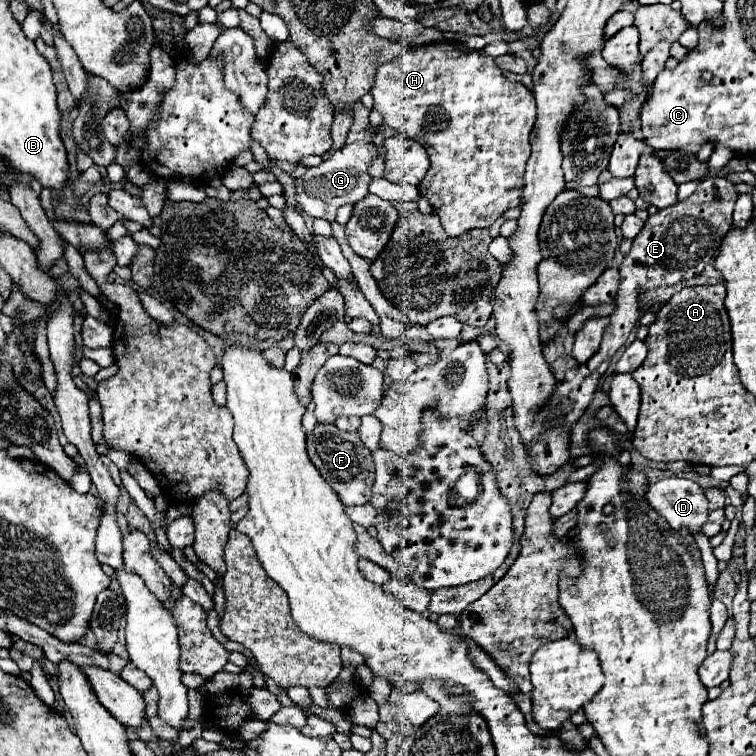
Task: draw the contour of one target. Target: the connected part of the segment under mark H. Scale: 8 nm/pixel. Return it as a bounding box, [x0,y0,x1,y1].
[372,42,536,236]

